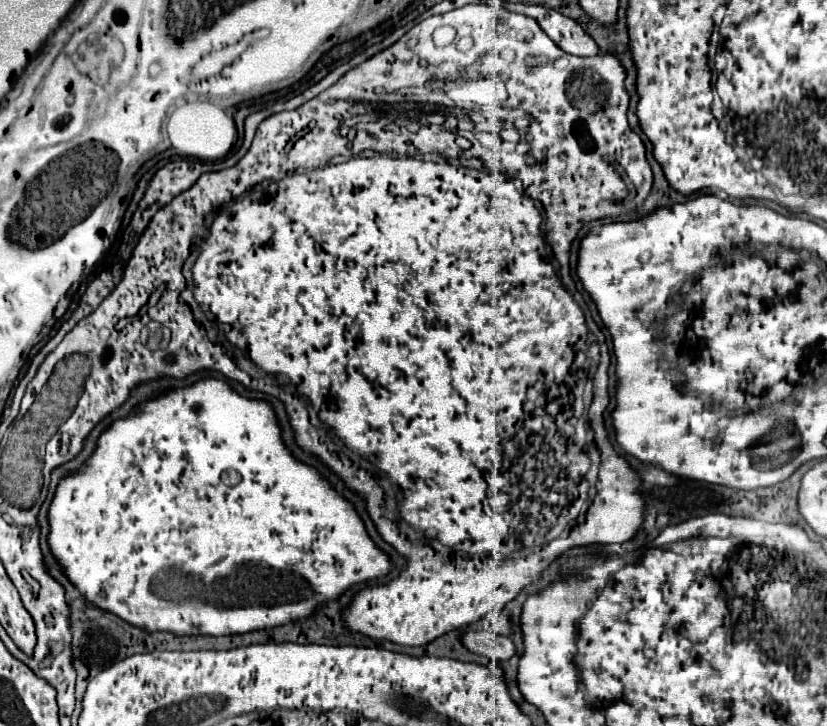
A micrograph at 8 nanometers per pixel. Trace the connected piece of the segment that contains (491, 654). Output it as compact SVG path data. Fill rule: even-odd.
M469 630L463 636L463 644L471 652L487 656L489 660L499 662L499 664L517 654L515 644L507 636L501 636L501 634L493 632L493 630Z

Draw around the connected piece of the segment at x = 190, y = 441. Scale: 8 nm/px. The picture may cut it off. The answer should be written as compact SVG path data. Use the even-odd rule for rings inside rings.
M205 378L187 388L177 388L155 400L141 404L133 416L117 420L105 430L97 442L97 450L89 458L87 466L69 478L63 478L57 486L55 498L49 510L49 546L57 556L69 580L79 592L97 608L109 610L133 626L149 632L173 632L173 634L205 634L205 636L227 636L243 634L259 628L279 626L297 618L305 618L317 604L337 598L349 586L375 580L391 570L389 558L377 550L365 532L355 508L341 498L327 480L323 480L315 468L297 462L281 442L281 430L275 422L275 414L267 402L241 398L225 380ZM225 470L237 470L241 482L237 486L225 486L221 474Z

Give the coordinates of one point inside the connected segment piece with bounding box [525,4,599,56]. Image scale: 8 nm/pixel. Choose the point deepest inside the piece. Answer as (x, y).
(566, 33)

